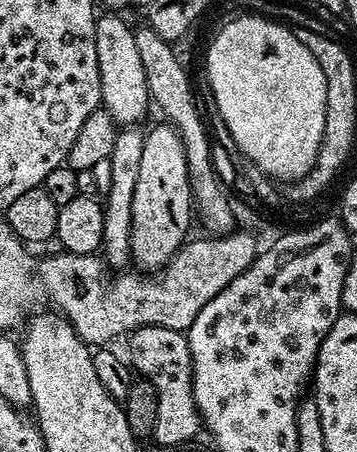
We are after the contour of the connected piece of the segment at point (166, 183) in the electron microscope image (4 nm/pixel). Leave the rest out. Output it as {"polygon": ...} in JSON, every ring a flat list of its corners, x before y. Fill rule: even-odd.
{"polygon":[[159,121,155,128,148,130,144,134,144,144,142,146,141,165,138,168,137,185,134,186,132,201,132,227,131,227,131,256,134,266,142,269,147,273,154,273,167,266,170,259,175,258,179,252,179,248,188,242,189,234,187,230,191,227,191,219,193,223,193,200,191,198,191,186,189,185,189,169,185,165,185,145,181,145,181,137,177,137,177,133,172,129,171,124,166,121]]}

